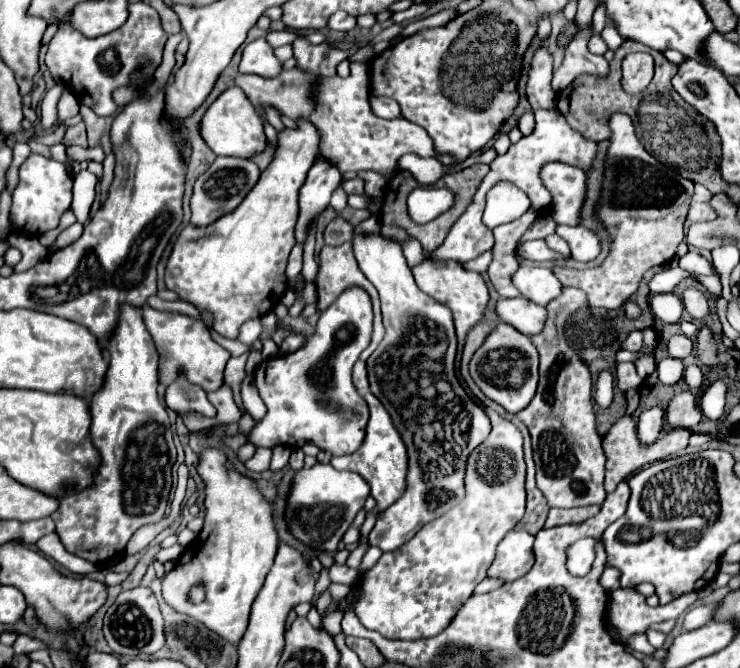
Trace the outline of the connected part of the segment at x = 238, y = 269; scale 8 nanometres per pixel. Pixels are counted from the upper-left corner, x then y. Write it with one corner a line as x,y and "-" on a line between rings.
298,118
296,128
284,128
282,132
278,132
276,152
270,166
262,170
256,186
248,192
244,202
234,212
222,216
220,220
216,220
216,224
210,224
210,228
186,226
176,238
174,250
166,264
166,274
164,274
166,288
176,292
180,300
190,302
196,308
202,308
208,314
212,314
214,330
220,336
236,338
244,322
268,314
274,308
274,304
278,304
278,300
284,296
288,288
286,262
296,242
294,226
298,220
298,192
318,154
320,154
318,128
308,118

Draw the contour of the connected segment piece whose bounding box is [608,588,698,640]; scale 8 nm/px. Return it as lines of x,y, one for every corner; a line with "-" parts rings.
624,588
620,592
610,594
608,602
608,618
618,628
620,636
628,640
628,636
636,632
646,632
654,622
676,620
684,610
688,610
698,599
696,591
692,594
683,594
672,600
672,604
650,608
646,598
638,594
634,588

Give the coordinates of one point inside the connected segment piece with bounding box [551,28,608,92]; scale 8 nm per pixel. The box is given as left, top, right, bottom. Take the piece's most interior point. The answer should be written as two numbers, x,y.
578,60

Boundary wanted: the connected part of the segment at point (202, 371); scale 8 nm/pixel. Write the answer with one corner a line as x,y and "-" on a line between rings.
142,306
142,308
144,308
142,310
144,324
146,324
146,328
156,344
158,356
160,356
160,366
158,366
160,384
170,386
182,374
182,376
186,376
188,382
202,386
206,392
218,390
224,384
222,372
230,358
230,352
212,340
208,328
204,328
200,322
196,322
188,316
182,316
182,314
160,312
150,306

